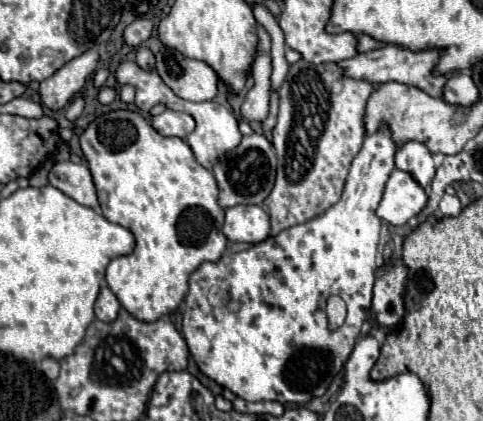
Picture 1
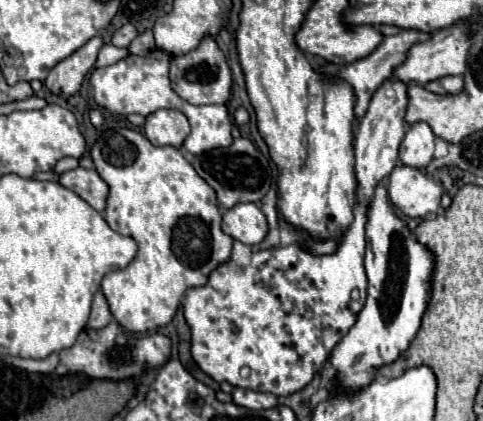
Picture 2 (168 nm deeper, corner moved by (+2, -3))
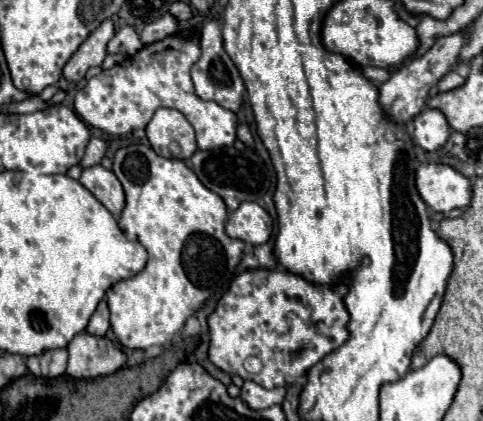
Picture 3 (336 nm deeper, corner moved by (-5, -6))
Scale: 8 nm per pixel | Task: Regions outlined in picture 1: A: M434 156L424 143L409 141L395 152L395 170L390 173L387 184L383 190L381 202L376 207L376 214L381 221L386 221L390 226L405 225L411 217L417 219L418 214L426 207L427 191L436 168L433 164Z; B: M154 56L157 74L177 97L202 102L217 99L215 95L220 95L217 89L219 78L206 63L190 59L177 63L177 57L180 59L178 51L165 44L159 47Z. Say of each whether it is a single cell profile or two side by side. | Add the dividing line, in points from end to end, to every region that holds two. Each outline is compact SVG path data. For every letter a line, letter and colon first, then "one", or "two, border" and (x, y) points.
A: two, border (395, 168), (406, 171), (427, 189)
B: one

